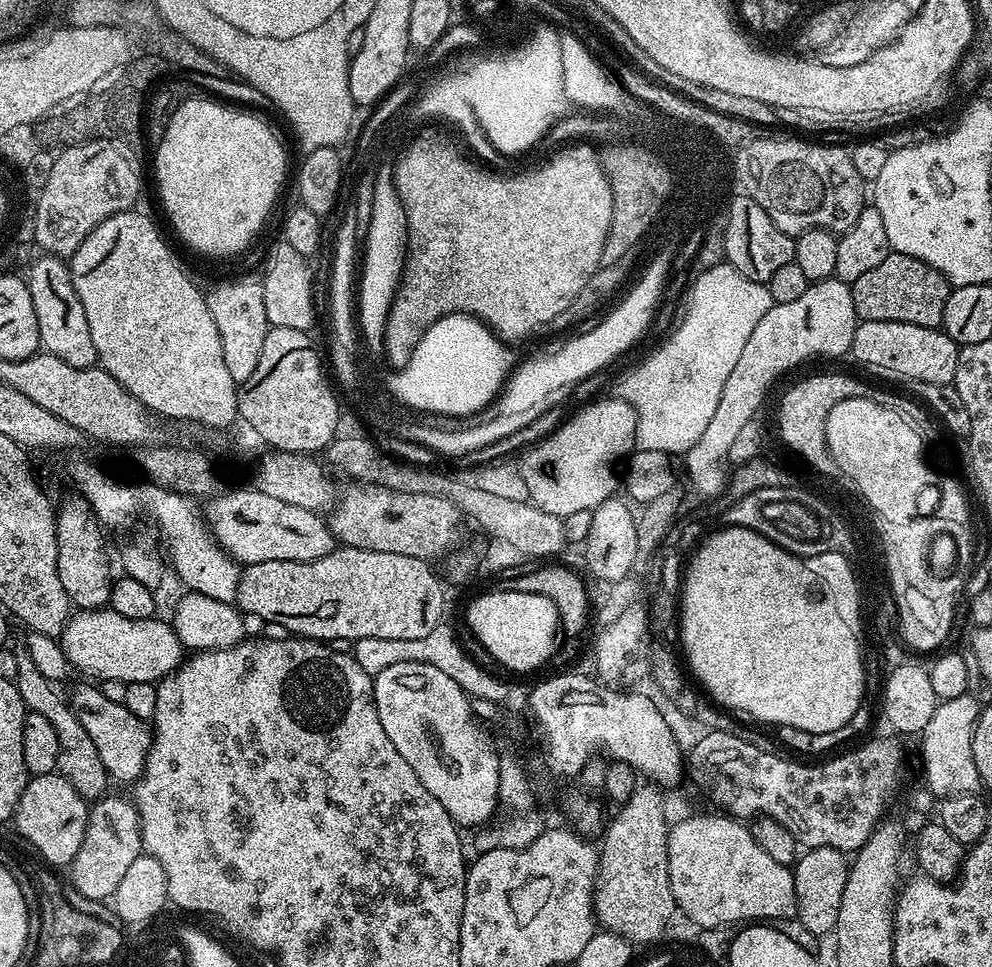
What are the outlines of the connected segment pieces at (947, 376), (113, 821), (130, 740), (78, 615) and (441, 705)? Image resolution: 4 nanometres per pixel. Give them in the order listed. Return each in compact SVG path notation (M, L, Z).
M860 320L852 339L851 359L868 368L905 376L909 382L921 380L931 384L952 384L958 370L960 348L940 328L914 326L906 322Z
M112 795L97 799L89 807L86 834L70 865L73 886L88 900L111 898L116 885L126 875L126 869L142 854L140 815L135 804L131 799Z
M84 682L70 692L70 703L78 722L86 726L86 734L98 746L98 755L102 758L102 766L106 766L109 777L113 781L121 780L127 786L135 785L142 774L148 751L152 745L152 733L145 721L134 718L130 710L126 710L123 702L106 698L102 690L92 682Z
M110 606L103 608L85 608L76 610L68 617L68 623L64 625L64 631L60 633L58 641L61 650L65 652L69 665L80 672L85 672L85 677L95 678L97 681L117 680L123 684L130 682L150 682L156 684L165 676L180 667L186 656L186 649L180 644L175 630L167 619L153 618L151 620L131 620L122 618Z
M398 662L375 676L372 689L382 730L422 778L422 786L446 806L446 814L461 829L487 825L498 807L499 754L494 737L480 725L481 717L473 712L472 700L462 686L426 662Z

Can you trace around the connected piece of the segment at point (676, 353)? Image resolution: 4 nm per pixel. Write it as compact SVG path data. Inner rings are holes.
M727 262L713 266L710 270L699 273L695 278L697 280L693 282L692 293L688 296L688 309L684 312L684 321L673 330L672 337L661 348L654 349L637 368L630 369L625 374L624 381L620 384L619 399L624 400L636 411L635 447L642 450L662 450L669 454L683 454L690 450L690 446L694 446L694 442L698 442L698 438L702 438L702 430L706 430L710 418L714 418L714 410L718 407L718 398L722 398L722 386L726 386L726 378L730 378L734 366L738 363L738 357L741 356L742 349L745 348L746 342L750 338L750 334L754 334L754 326L758 326L762 314L766 314L766 310L770 310L774 303L772 291L769 290L767 284L759 284L742 274L738 274L738 270L734 270L731 264Z

